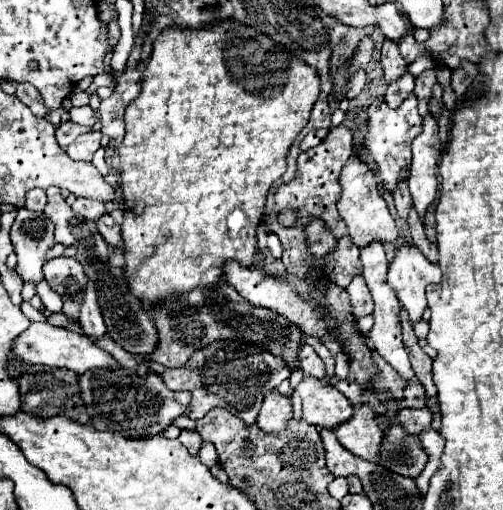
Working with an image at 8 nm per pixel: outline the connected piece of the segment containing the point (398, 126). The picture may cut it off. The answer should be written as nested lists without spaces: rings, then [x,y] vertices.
[[[409,95],[399,109],[391,109],[387,103],[375,101],[367,109],[367,115],[369,115],[369,121],[367,121],[369,133],[367,133],[365,147],[369,151],[369,157],[377,165],[377,171],[379,171],[379,175],[383,179],[383,189],[393,191],[397,187],[397,183],[399,183],[397,181],[399,175],[409,169],[409,163],[411,163],[411,141],[421,133],[423,119],[417,113],[417,99],[415,99],[415,95]]]

